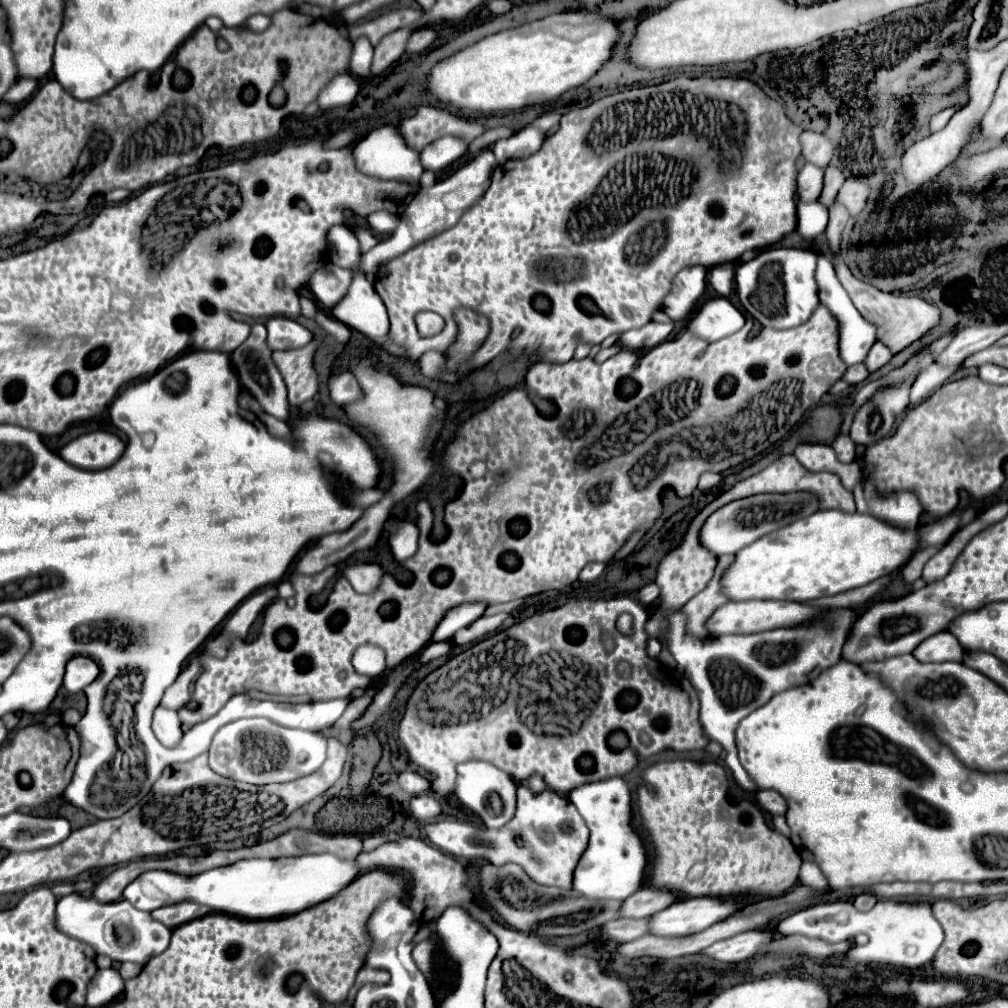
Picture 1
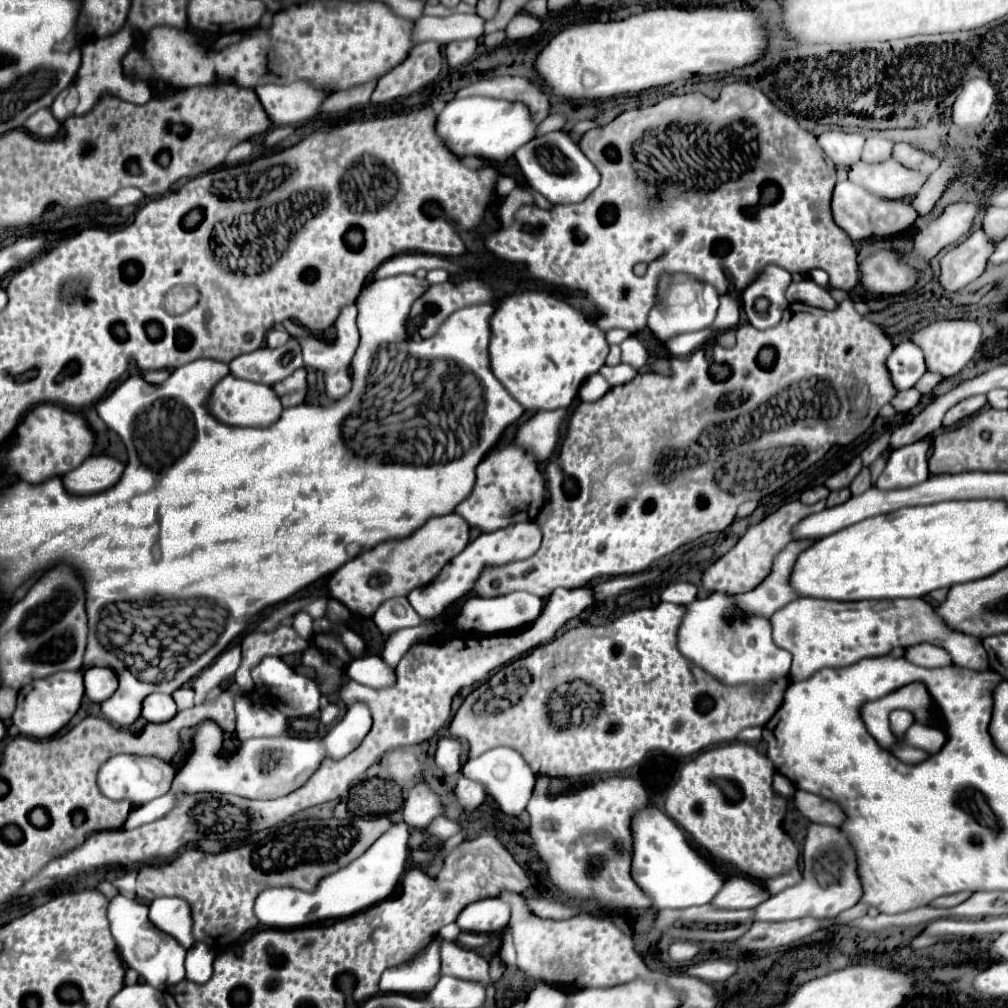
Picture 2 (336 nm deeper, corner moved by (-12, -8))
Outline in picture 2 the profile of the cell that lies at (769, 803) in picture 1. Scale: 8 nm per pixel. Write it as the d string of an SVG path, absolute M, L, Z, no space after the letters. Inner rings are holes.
M796 790L794 794L796 800L796 808L810 820L816 824L828 824L828 826L840 826L846 820L844 810L840 808L840 804L820 798L816 794L804 792L804 790Z

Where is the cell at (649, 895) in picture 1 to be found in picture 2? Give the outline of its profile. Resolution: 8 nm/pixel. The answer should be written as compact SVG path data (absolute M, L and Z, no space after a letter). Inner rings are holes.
M732 876L724 884L724 888L716 896L716 900L712 900L712 904L718 908L738 910L738 908L756 908L758 904L762 904L768 898L770 898L770 892L766 886L762 886L750 878L744 878L744 876Z

